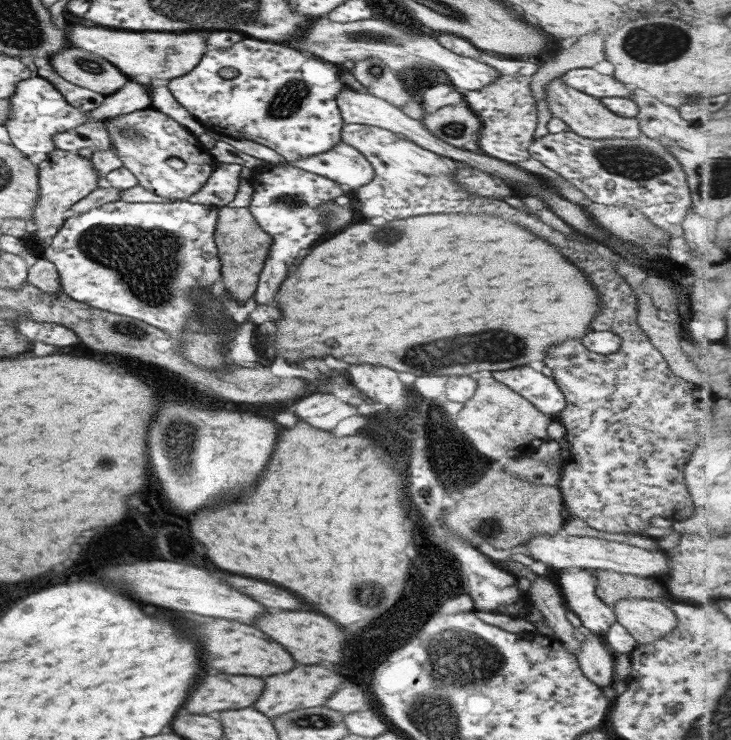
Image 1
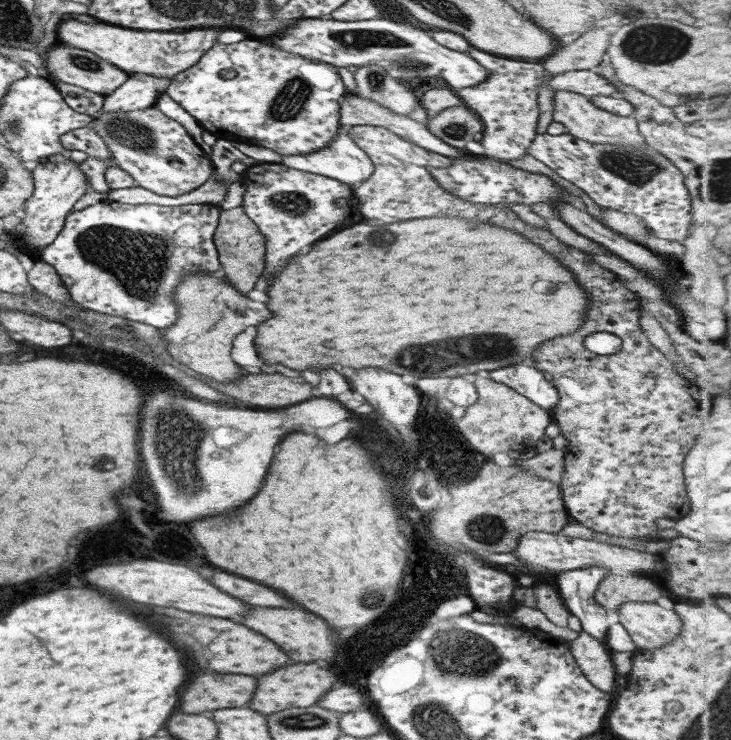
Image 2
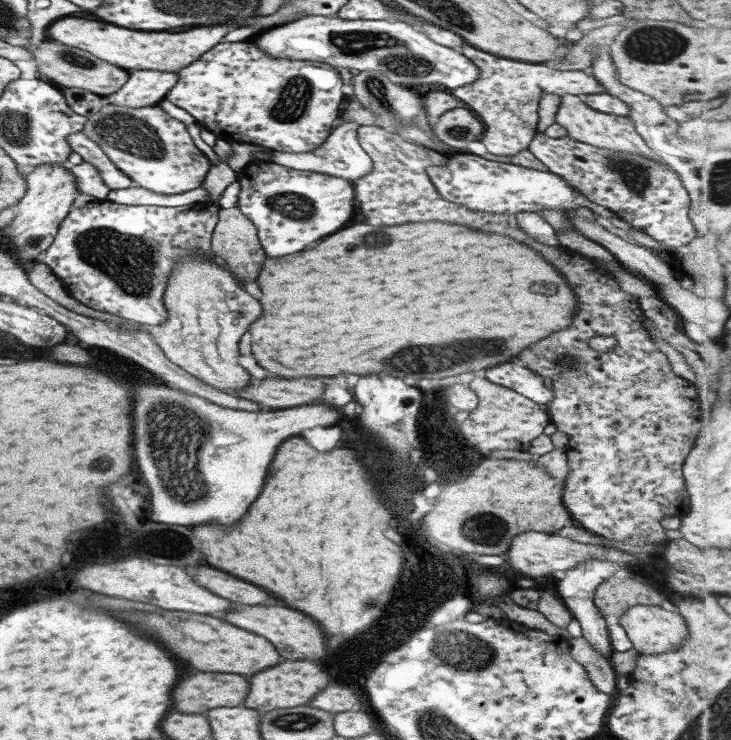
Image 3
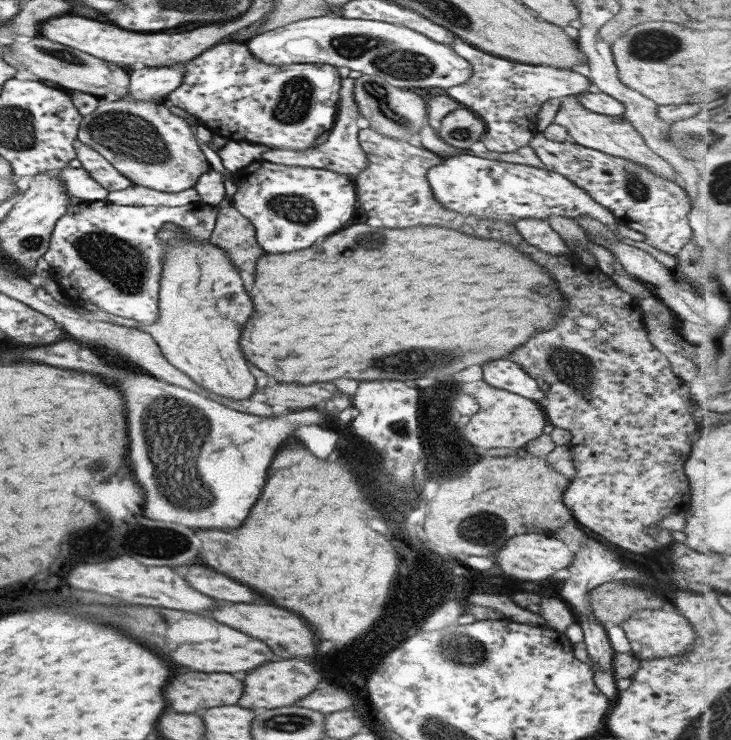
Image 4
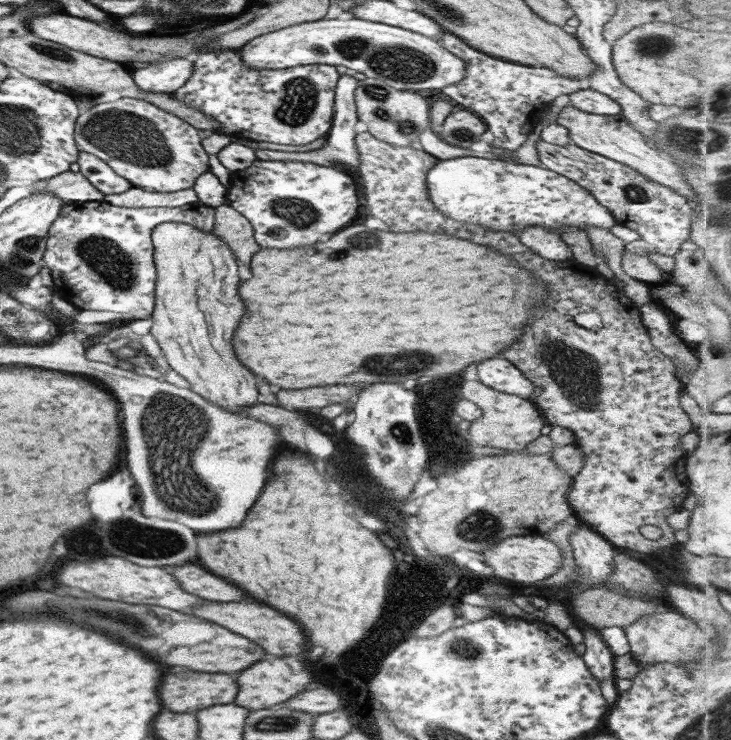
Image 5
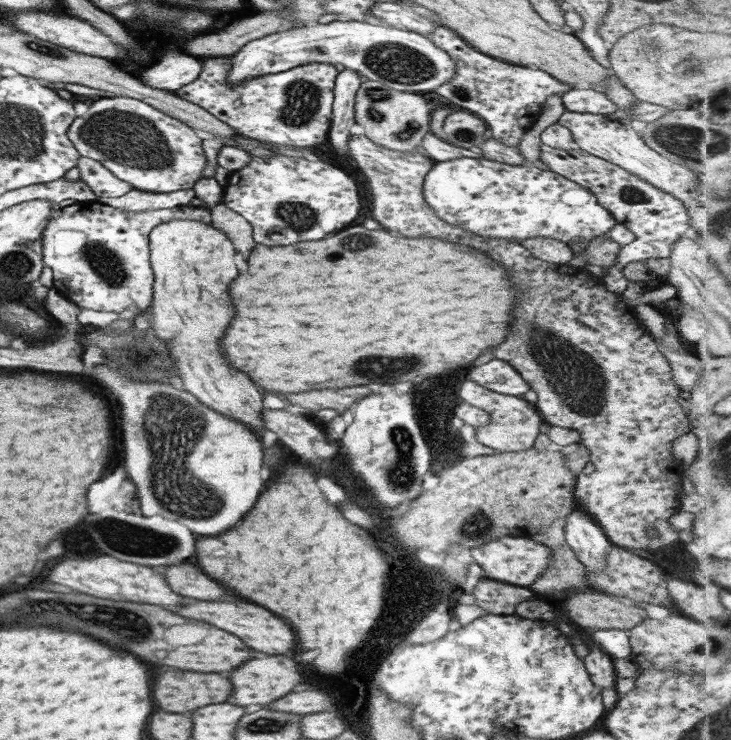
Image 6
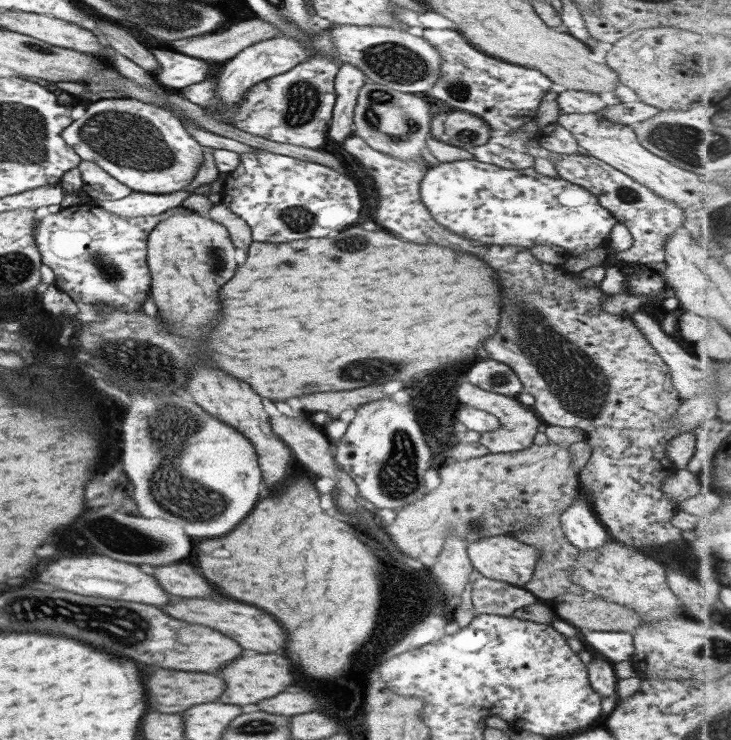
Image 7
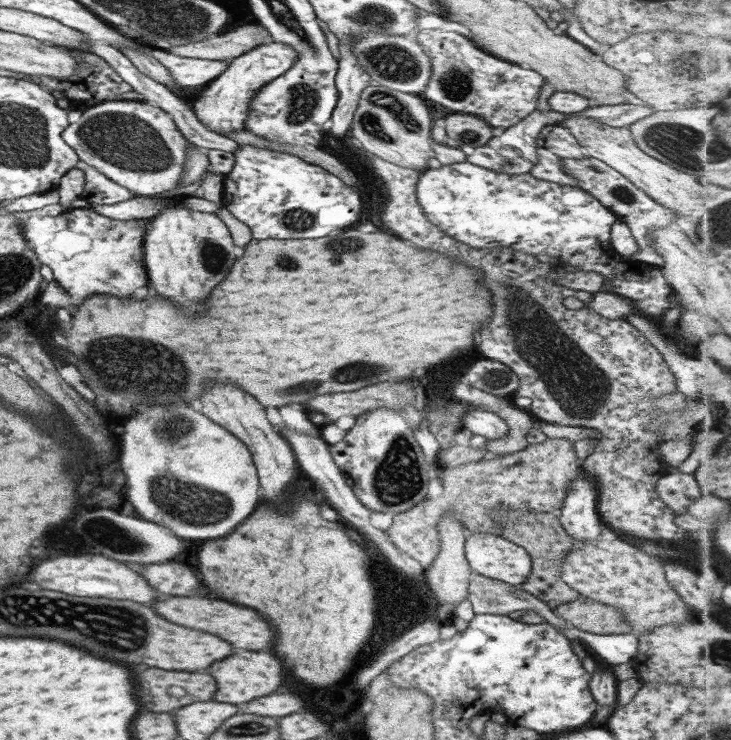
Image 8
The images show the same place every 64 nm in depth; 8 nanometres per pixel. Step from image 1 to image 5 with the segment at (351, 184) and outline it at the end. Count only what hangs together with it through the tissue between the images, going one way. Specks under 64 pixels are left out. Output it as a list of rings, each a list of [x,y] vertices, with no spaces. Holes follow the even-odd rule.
[[[342,75],[336,83],[335,101],[334,101],[334,118],[332,126],[327,134],[327,142],[319,152],[276,152],[276,150],[256,149],[255,156],[259,160],[268,160],[270,162],[312,162],[319,166],[330,166],[331,168],[340,169],[340,165],[346,167],[359,167],[359,153],[357,152],[354,140],[356,138],[355,126],[358,122],[357,108],[355,105],[355,90],[358,88],[358,80],[351,75]]]

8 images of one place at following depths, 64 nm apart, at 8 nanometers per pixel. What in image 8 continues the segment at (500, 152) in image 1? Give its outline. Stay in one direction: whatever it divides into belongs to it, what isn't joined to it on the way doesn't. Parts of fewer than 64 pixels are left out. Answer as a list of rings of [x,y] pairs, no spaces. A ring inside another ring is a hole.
[[[422,29],[416,36],[418,44],[424,48],[424,52],[430,56],[432,62],[432,75],[420,97],[430,102],[436,102],[451,113],[464,113],[477,115],[486,120],[493,128],[510,128],[518,121],[526,118],[537,109],[539,103],[538,93],[542,85],[546,84],[543,76],[538,72],[522,68],[511,61],[496,57],[480,48],[472,38],[465,37],[454,31],[442,29]]]

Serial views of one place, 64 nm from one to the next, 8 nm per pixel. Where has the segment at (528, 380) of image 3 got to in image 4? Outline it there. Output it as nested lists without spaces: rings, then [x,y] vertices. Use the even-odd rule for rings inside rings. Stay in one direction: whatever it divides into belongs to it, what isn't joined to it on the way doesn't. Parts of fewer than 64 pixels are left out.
[[[510,358],[490,360],[480,366],[482,380],[494,388],[506,390],[524,398],[540,402],[545,400],[546,392],[540,389],[536,378],[532,378]]]

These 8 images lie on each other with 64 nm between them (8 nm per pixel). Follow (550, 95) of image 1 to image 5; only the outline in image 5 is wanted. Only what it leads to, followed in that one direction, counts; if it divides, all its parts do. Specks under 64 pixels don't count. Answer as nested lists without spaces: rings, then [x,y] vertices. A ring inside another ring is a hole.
[[[568,105],[562,108],[562,112],[558,114],[555,122],[568,129],[574,145],[583,150],[600,154],[600,156],[614,160],[619,164],[624,164],[624,166],[628,166],[635,172],[642,174],[646,179],[654,180],[662,186],[668,186],[668,188],[676,190],[680,196],[686,198],[691,208],[696,210],[698,197],[696,197],[696,191],[686,181],[685,170],[669,158],[661,156],[655,148],[650,148],[646,144],[645,136],[630,125],[621,114],[614,116],[590,114],[578,110],[576,106]]]

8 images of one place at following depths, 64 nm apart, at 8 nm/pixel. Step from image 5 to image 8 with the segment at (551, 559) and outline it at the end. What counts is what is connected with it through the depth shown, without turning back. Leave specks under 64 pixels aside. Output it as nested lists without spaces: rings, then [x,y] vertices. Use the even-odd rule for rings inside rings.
[[[468,534],[465,556],[474,572],[515,587],[526,581],[532,571],[530,554],[500,534]]]

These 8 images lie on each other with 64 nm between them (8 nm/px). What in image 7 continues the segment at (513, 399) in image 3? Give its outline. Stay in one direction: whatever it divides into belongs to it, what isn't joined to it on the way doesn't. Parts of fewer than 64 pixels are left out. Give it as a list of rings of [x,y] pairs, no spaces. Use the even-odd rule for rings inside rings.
[[[463,382],[458,386],[456,390],[456,396],[460,405],[468,405],[474,408],[485,410],[490,414],[498,417],[498,421],[501,423],[501,428],[492,432],[481,432],[479,442],[482,443],[491,454],[509,453],[524,450],[530,445],[534,444],[534,435],[538,433],[539,425],[542,423],[540,418],[533,412],[532,408],[524,406],[518,401],[516,396],[505,396],[496,394],[494,392],[488,392],[470,384],[470,382]],[[498,432],[518,432],[518,434],[512,434],[512,436],[496,436]]]

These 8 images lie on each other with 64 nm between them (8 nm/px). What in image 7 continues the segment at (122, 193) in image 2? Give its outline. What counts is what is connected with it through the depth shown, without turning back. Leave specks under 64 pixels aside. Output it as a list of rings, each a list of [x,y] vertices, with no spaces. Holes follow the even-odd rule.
[[[131,191],[121,200],[96,202],[95,204],[105,212],[138,218],[138,216],[159,216],[174,208],[181,210],[181,205],[192,192],[176,191],[170,194],[144,194],[144,192]]]

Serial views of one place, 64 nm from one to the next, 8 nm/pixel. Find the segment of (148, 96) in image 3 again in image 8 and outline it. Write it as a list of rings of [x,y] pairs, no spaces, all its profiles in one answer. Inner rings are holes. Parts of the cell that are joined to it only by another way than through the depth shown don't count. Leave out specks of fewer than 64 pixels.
[[[153,47],[150,48],[150,54],[170,71],[170,75],[174,77],[176,83],[185,87],[208,84],[211,80],[222,75],[231,62],[231,59],[215,61],[182,58],[182,56],[176,56],[167,50]]]

